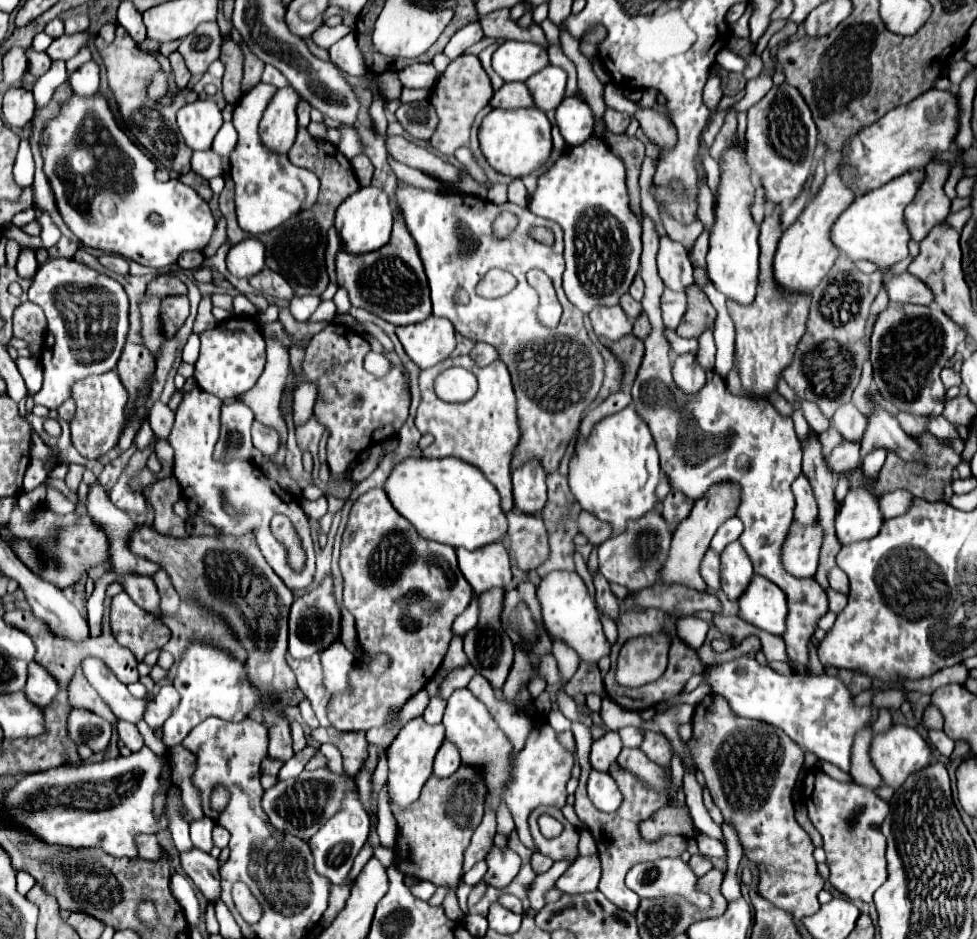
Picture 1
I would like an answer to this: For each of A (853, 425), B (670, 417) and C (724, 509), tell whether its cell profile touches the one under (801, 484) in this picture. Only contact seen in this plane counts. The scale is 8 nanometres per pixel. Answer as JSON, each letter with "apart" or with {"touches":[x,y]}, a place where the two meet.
{"A":"apart","B":{"touches":[794,497]},"C":"apart"}

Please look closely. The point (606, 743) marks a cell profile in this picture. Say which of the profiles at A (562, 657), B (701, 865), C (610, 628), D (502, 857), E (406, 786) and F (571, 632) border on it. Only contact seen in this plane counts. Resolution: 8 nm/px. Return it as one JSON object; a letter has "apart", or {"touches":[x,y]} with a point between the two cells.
{"A":"apart","B":"apart","C":"apart","D":"apart","E":"apart","F":"apart"}

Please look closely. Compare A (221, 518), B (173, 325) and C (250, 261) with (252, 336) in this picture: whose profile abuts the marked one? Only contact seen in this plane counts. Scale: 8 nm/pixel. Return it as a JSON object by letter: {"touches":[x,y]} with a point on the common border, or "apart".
{"A":{"touches":[209,393]},"B":"apart","C":"apart"}

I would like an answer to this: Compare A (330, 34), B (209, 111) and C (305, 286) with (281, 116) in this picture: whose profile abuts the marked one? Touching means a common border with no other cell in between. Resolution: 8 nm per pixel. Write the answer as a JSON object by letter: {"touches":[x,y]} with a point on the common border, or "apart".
{"A":"apart","B":"apart","C":{"touches":[294,141]}}

